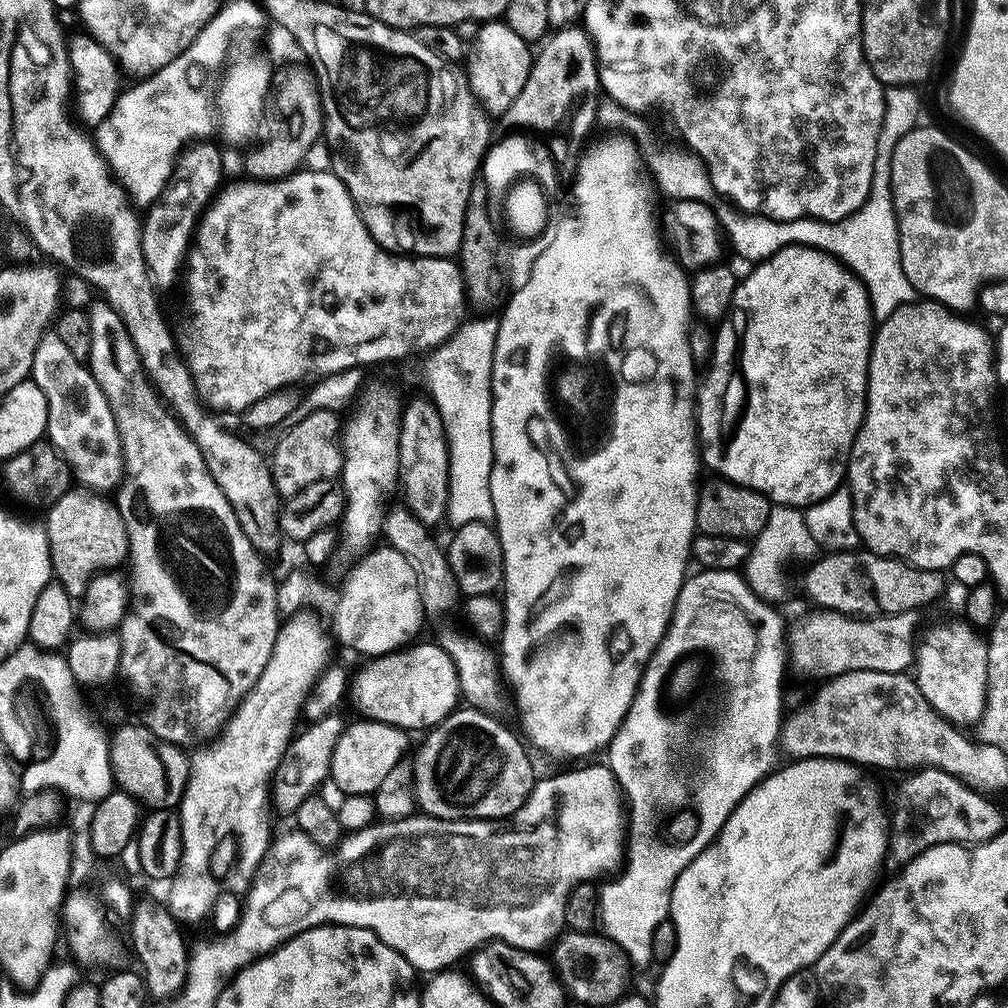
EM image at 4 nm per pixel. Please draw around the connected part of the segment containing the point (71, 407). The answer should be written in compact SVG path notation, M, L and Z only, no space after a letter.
M55 330L45 332L34 350L31 380L46 394L48 407L47 443L56 449L65 465L77 476L85 489L108 494L119 489L126 473L124 447L114 422L114 414L106 402L106 394L94 382L92 371L62 342Z

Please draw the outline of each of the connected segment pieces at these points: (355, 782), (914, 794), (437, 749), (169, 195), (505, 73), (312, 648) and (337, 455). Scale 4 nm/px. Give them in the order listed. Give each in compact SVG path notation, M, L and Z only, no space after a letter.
M360 718L357 721L357 724L349 723L345 727L344 733L338 738L338 746L334 746L330 780L341 788L345 797L368 798L371 797L371 792L379 793L386 774L389 774L400 760L405 759L407 752L404 751L408 748L409 733L403 728L377 720Z
M921 767L896 788L888 825L886 864L899 870L930 846L939 844L981 844L1005 831L1006 824L999 810L987 795L961 782L941 768Z
M460 706L425 735L428 737L421 742L420 753L412 760L415 807L423 815L443 820L500 822L503 816L514 815L527 802L536 784L536 772L528 757L529 749L519 735L516 737L506 725L499 724L496 718L477 708Z
M196 142L180 153L172 178L162 195L147 209L140 229L142 254L157 289L168 288L176 279L181 279L189 248L194 243L197 225L204 209L212 203L222 187L220 175L224 172L224 160L212 142Z
M500 20L480 24L476 39L471 41L466 56L466 73L473 91L493 117L499 118L512 105L514 98L522 94L526 78L530 78L533 59L533 49L525 40L518 38L518 34L514 34L508 24Z
M300 612L291 615L281 623L270 662L266 662L266 670L262 670L256 686L236 705L235 711L228 716L215 739L207 746L197 747L200 749L196 753L191 753L188 786L178 805L184 849L180 868L167 885L168 900L166 899L168 911L181 925L196 924L199 920L206 919L224 887L232 892L243 893L268 853L268 845L274 836L274 832L268 829L272 781L292 743L292 726L296 722L296 715L301 715L309 691L329 661L328 651L333 644L329 633L326 630L324 633L323 628L305 614Z
M316 409L297 424L289 423L284 437L276 444L270 455L272 481L281 497L293 496L306 486L323 480L335 481L344 471L342 447L342 420L330 409Z

